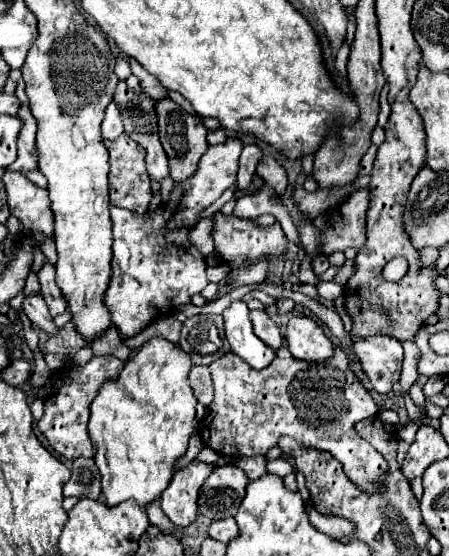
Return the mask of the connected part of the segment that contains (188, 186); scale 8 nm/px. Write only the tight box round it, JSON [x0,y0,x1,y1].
[105,136,243,336]

